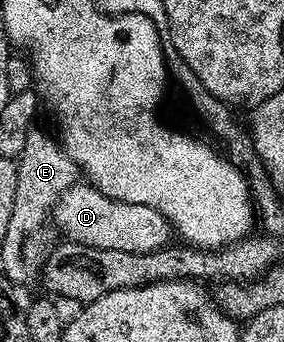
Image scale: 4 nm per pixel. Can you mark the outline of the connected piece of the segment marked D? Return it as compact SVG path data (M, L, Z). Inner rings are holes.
M76 184L60 196L58 202L55 203L53 222L58 233L66 241L85 244L89 248L101 248L102 250L113 248L117 252L144 254L145 252L164 249L173 238L170 222L165 220L165 216L161 216L161 212L157 212L157 208L145 204L129 204L121 200L113 200L101 193L96 186L90 184Z

